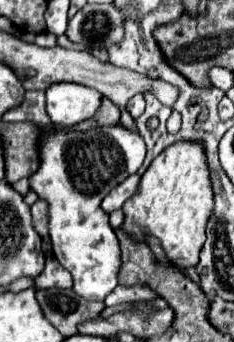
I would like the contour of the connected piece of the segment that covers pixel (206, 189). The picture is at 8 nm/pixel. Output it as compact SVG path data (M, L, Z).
M178 140L178 144L164 148L142 174L138 192L126 200L122 210L126 214L122 228L130 236L138 240L144 240L144 232L156 236L166 256L182 270L198 264L198 254L206 240L206 224L210 212L214 212L210 170L206 170L206 152L202 152L202 144Z

